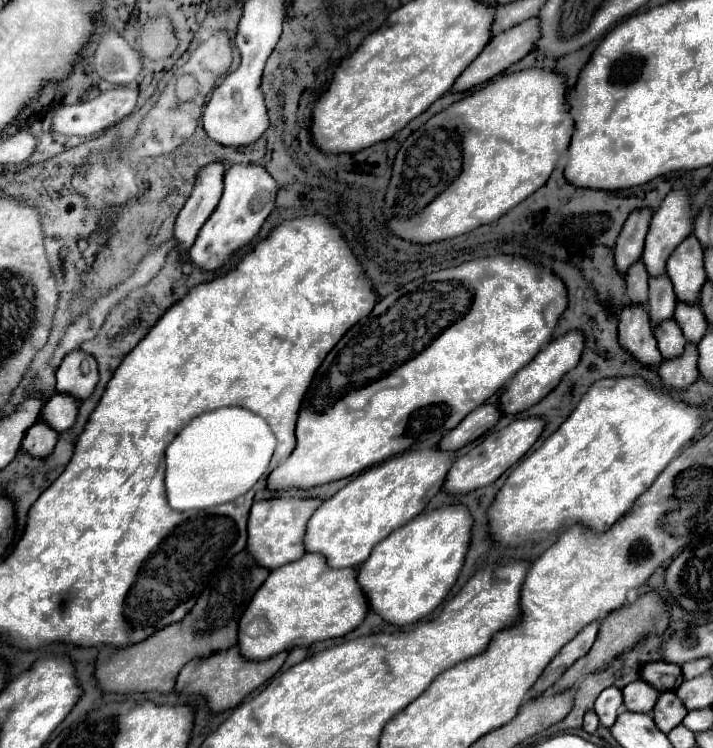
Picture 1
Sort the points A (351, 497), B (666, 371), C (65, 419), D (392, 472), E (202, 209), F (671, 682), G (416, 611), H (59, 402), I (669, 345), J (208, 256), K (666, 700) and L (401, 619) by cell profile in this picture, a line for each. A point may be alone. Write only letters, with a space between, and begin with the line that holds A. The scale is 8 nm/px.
A D
B
C H
E
F
G L
I
J
K

